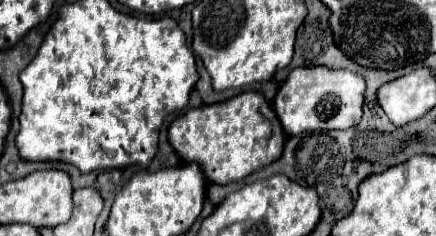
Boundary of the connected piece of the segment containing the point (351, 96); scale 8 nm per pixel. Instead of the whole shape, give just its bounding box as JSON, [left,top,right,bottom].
[273,66,365,136]

